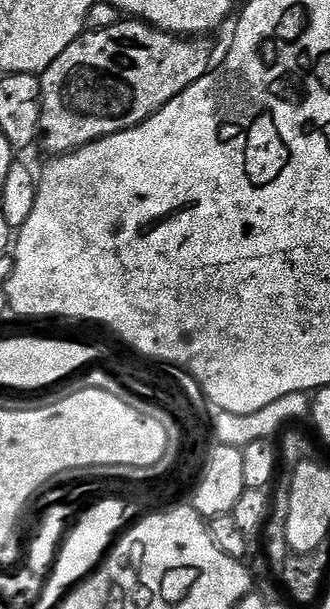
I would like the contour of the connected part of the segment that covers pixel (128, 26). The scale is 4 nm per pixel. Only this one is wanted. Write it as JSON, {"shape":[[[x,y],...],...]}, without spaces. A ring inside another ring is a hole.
{"shape":[[[126,18],[107,29],[87,30],[41,73],[42,113],[40,114],[40,144],[50,154],[69,154],[105,136],[123,132],[156,114],[172,98],[192,86],[211,71],[210,48],[198,38],[183,38],[173,32],[163,32],[145,22]]]}

